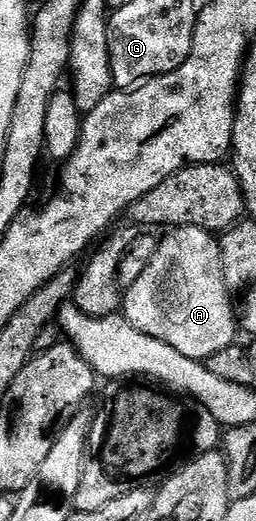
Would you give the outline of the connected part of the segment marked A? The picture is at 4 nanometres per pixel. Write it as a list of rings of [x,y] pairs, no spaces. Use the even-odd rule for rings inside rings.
[[[179,226],[167,234],[170,235],[159,241],[156,256],[152,256],[152,264],[148,264],[140,280],[136,280],[136,284],[125,291],[124,317],[140,332],[156,340],[164,340],[164,344],[176,348],[180,356],[205,360],[236,342],[236,306],[230,303],[232,294],[226,289],[218,238],[211,231],[195,226]]]

